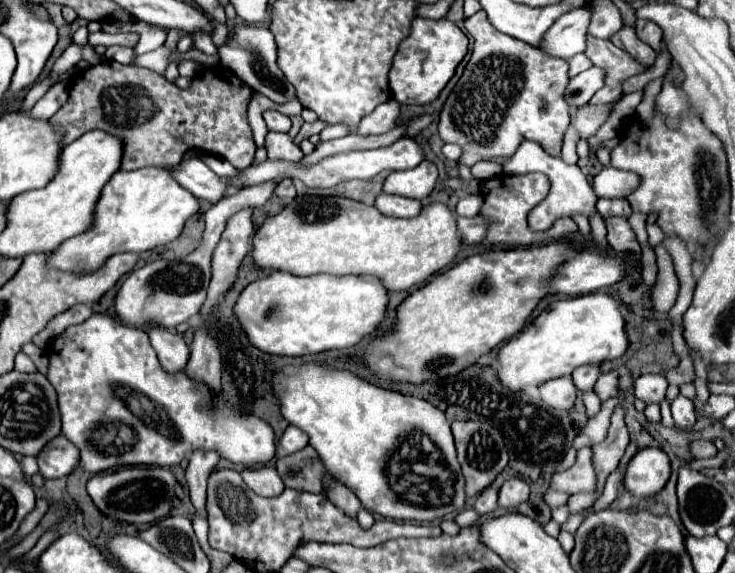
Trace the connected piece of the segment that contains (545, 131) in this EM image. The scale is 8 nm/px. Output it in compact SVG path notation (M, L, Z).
M484 10L466 18L464 26L474 38L474 50L462 78L440 110L440 138L464 150L460 162L466 166L474 166L480 160L510 158L522 140L534 140L550 156L560 156L562 138L570 122L568 104L564 102L564 90L570 80L568 62L548 58L540 48L500 34L486 18Z

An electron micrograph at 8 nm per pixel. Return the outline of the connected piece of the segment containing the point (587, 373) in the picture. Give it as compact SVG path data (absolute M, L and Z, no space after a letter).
M580 366L572 372L572 380L574 380L574 386L580 390L580 392L588 392L592 390L594 382L598 380L600 376L600 368L598 366Z

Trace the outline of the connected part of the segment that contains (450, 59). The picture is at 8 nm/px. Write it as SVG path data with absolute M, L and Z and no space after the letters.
M416 18L412 22L410 36L402 40L398 48L390 70L390 88L394 100L398 100L400 104L430 104L432 100L436 100L442 88L454 76L458 64L464 60L466 50L468 38L454 22L446 18Z

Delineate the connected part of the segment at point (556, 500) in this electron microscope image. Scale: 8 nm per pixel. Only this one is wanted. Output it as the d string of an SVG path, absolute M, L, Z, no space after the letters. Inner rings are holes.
M546 492L544 495L544 500L551 509L565 505L568 498L569 495L563 492Z

